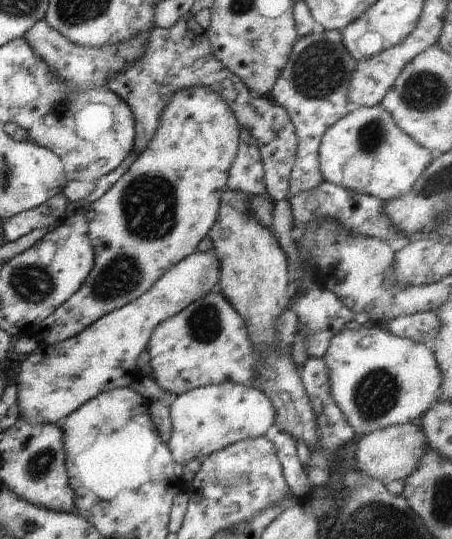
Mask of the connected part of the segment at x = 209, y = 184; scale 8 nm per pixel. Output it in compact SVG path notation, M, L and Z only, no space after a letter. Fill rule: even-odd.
M198 86L175 94L164 108L149 146L100 199L90 202L84 210L94 265L82 287L35 326L42 344L57 344L78 335L103 315L138 299L173 265L197 251L198 243L216 221L229 169L237 154L241 128L228 104L211 88Z

